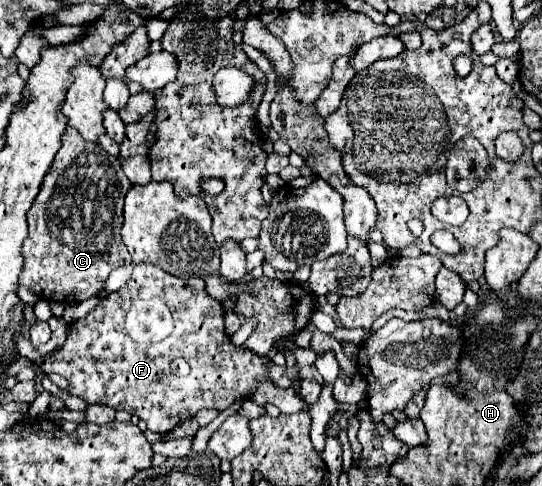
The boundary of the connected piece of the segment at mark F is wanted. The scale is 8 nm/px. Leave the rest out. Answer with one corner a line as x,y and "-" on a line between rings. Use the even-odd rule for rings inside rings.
137,264
133,268
131,280
117,292
103,298
93,312
85,318
73,322
67,332
67,340
61,348
43,356
43,362
33,362
46,374
61,374
69,382
69,394
81,396
89,404
107,404
115,410
125,410
137,414
149,430
169,432
177,424
193,418
203,408
215,408
222,412
237,400
251,400
259,380
269,378
271,360
267,356
257,356
245,346
235,346
223,326
225,310
205,292
205,282
201,278
181,280
153,264
-
159,298
171,312
173,330
167,338
155,338
155,320
125,320
135,300
155,300
-
177,360
187,362
189,374
177,376
173,366

